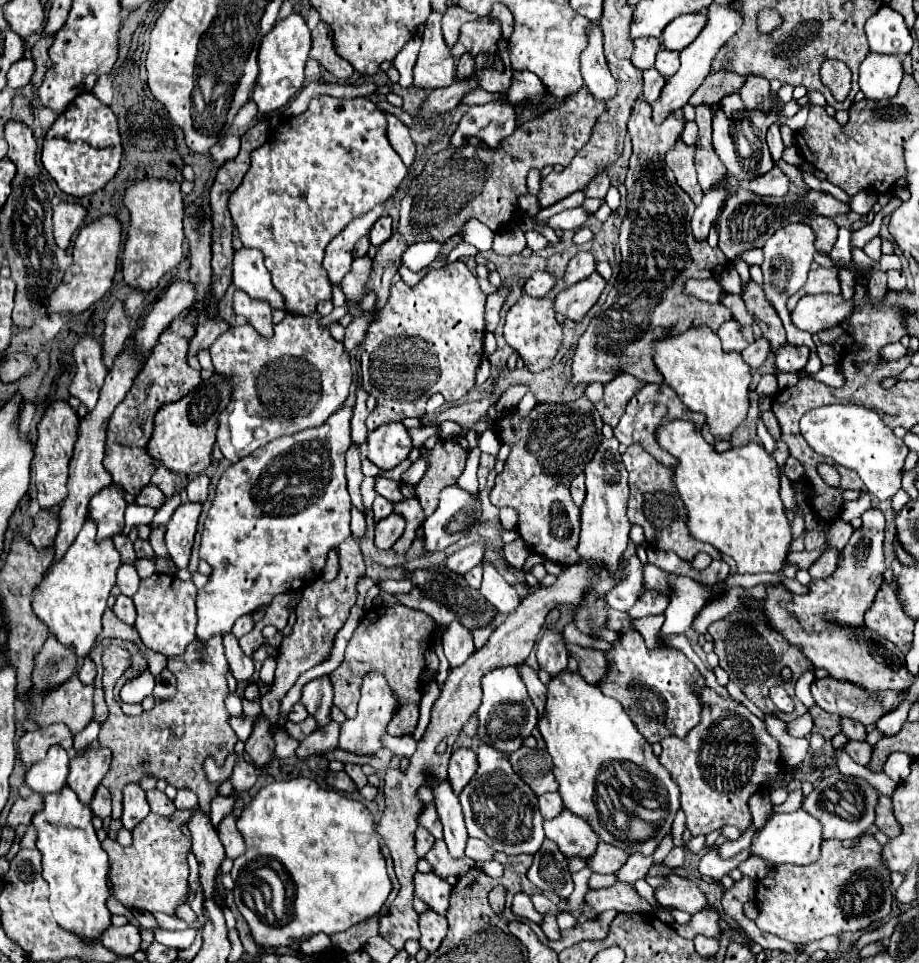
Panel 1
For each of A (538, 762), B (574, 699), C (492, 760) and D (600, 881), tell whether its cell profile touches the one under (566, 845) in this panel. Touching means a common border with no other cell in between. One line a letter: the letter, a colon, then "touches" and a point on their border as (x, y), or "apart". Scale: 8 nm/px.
A: apart
B: touches (585, 820)
C: touches (544, 830)
D: apart

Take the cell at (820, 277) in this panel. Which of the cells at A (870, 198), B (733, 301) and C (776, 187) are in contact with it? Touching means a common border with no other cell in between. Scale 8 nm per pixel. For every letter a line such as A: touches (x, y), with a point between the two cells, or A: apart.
A: apart
B: apart
C: apart

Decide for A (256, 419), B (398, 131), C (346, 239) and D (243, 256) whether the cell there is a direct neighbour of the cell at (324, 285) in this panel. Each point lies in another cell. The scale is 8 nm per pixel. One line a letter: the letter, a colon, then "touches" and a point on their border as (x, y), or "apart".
A: touches (302, 314)
B: touches (390, 142)
C: touches (338, 234)
D: touches (270, 275)

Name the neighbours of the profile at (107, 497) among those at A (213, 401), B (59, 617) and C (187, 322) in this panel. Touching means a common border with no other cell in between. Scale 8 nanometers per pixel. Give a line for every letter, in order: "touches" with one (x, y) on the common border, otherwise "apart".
A: apart
B: touches (96, 530)
C: touches (120, 485)

